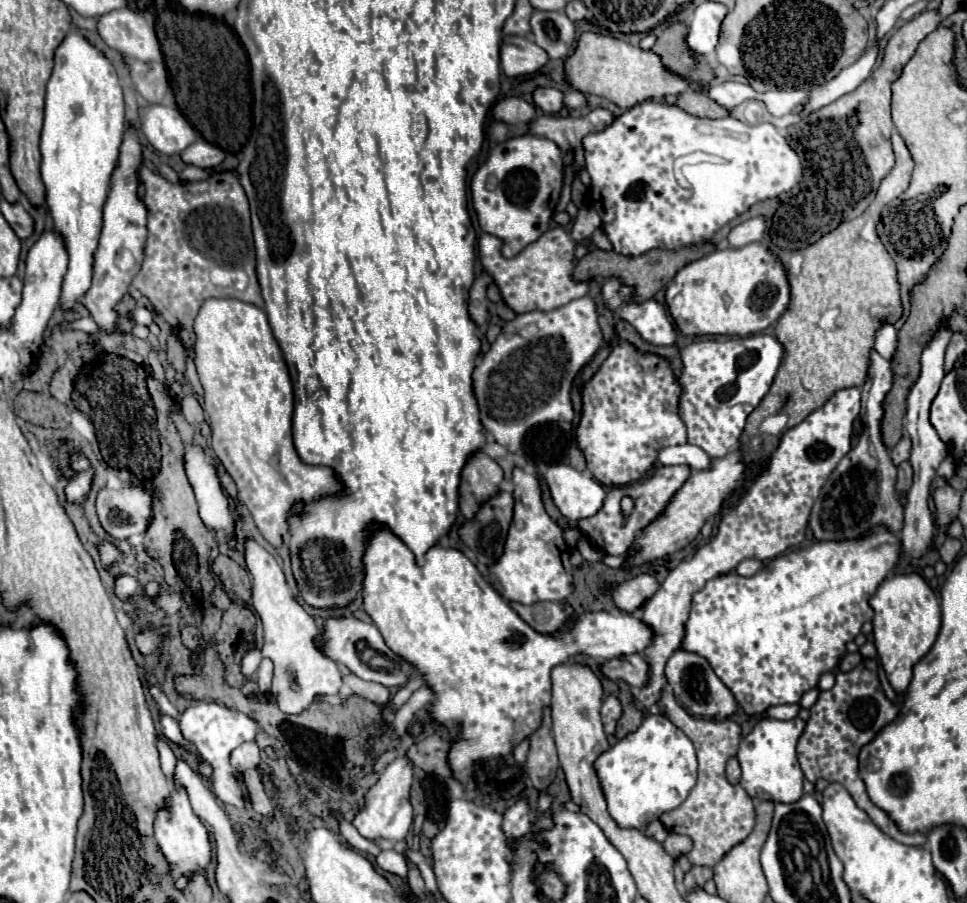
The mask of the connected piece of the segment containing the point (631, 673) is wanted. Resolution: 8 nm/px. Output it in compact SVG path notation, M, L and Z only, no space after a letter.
M630 654L630 656L620 656L604 662L600 666L602 674L610 680L622 680L630 686L644 686L644 678L648 678L648 664L644 662L642 654Z

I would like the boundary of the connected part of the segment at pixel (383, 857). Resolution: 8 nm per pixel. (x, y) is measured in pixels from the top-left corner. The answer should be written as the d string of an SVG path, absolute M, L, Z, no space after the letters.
M382 850L378 856L376 856L376 864L386 870L386 872L392 872L392 874L398 874L398 876L406 876L408 868L406 868L406 860L396 852L396 850Z

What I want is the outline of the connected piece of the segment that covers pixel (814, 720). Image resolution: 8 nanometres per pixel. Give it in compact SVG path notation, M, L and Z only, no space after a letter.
M862 660L852 672L838 672L836 674L836 684L832 690L820 692L818 702L810 708L810 718L806 724L804 734L798 740L798 760L800 760L800 768L806 776L806 780L816 782L818 778L824 778L828 782L838 782L842 784L850 796L854 798L854 802L876 822L876 826L880 826L880 830L884 830L888 836L892 836L894 840L902 842L902 844L910 844L910 846L922 846L926 842L926 834L922 832L912 832L906 834L898 828L898 824L888 816L888 812L884 812L882 808L878 808L866 792L864 780L858 774L858 754L860 750L870 744L878 732L892 724L898 716L898 708L886 698L878 674L876 674L876 660Z

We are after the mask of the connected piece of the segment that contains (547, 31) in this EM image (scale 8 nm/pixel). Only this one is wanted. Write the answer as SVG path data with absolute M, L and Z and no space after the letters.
M534 10L530 26L534 42L544 48L552 60L568 58L568 52L572 52L576 40L576 28L564 12Z

